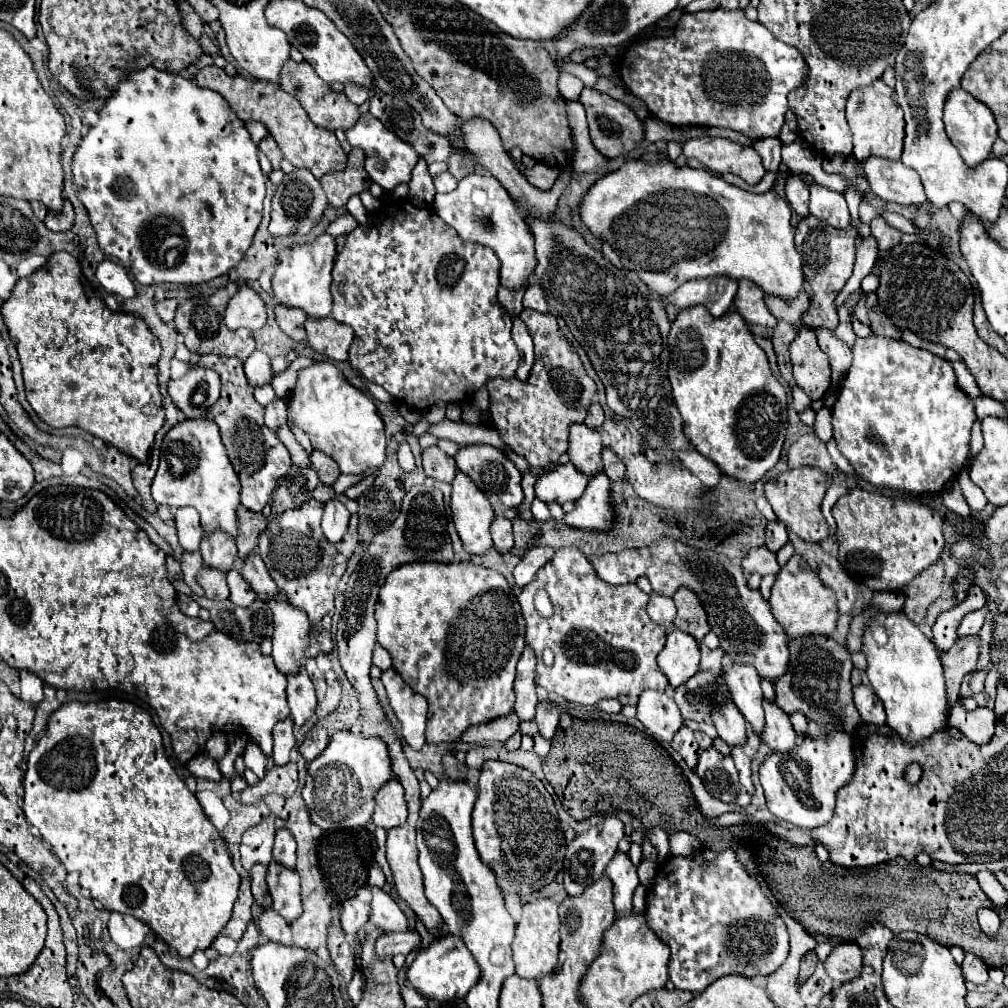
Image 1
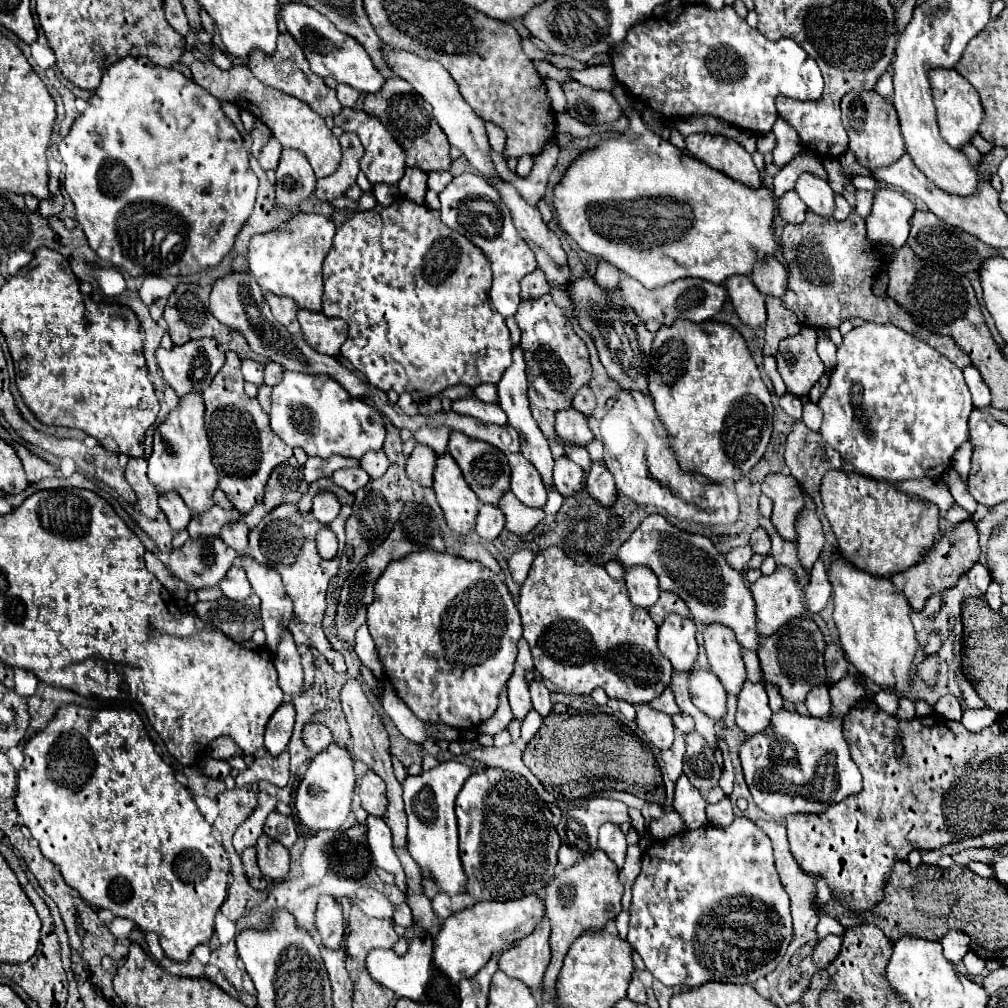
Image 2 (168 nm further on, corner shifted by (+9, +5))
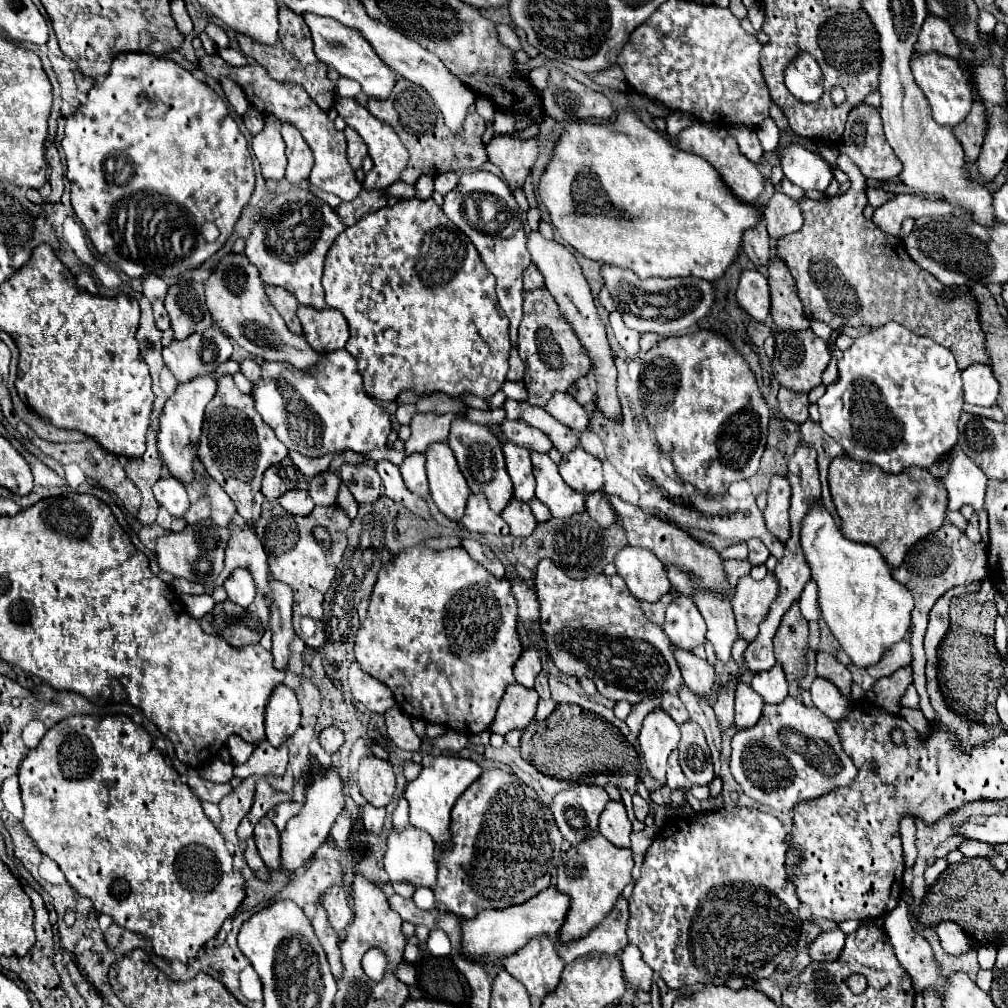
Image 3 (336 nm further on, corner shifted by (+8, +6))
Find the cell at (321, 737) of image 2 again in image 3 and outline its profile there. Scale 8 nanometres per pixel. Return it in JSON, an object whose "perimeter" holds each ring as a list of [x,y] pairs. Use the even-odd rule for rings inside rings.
{"perimeter":[[[327,727],[327,729],[319,735],[319,741],[321,741],[321,747],[323,747],[327,753],[335,753],[335,751],[343,745],[343,731],[339,731],[337,727]]]}

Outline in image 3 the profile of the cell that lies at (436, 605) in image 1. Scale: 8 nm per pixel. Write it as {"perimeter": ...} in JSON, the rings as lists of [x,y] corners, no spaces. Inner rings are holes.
{"perimeter":[[[417,545],[405,549],[379,571],[367,617],[357,629],[353,653],[367,675],[389,685],[399,709],[409,717],[427,717],[423,721],[439,723],[465,735],[481,733],[495,719],[505,689],[515,683],[513,665],[523,653],[511,583],[485,573],[463,547],[433,551]]]}

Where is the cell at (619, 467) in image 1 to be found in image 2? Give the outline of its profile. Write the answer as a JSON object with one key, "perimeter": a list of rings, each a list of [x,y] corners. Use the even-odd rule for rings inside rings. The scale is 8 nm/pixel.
{"perimeter":[[[592,462],[592,468],[586,478],[586,490],[592,494],[592,498],[602,502],[604,506],[610,506],[618,494],[612,472],[600,462]]]}

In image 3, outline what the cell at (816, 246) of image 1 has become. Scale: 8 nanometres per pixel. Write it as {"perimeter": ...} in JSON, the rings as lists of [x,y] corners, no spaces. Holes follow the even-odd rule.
{"perimeter":[[[843,153],[839,155],[837,163],[841,169],[849,169],[849,181],[851,181],[849,191],[845,191],[843,195],[825,197],[821,201],[803,197],[799,203],[805,219],[803,227],[797,233],[785,235],[777,241],[777,255],[783,261],[787,261],[789,271],[797,281],[799,299],[803,301],[807,319],[823,321],[831,329],[841,329],[845,325],[851,327],[867,325],[869,329],[877,329],[889,321],[897,321],[909,331],[931,337],[933,341],[947,347],[955,355],[955,361],[961,371],[973,363],[991,365],[991,359],[985,351],[985,333],[981,331],[981,323],[979,323],[977,299],[973,297],[973,293],[969,293],[969,287],[947,289],[907,255],[901,237],[891,237],[881,229],[877,229],[873,221],[867,221],[863,217],[863,209],[867,205],[865,177],[857,173],[853,161],[849,161],[849,157],[845,159]]]}

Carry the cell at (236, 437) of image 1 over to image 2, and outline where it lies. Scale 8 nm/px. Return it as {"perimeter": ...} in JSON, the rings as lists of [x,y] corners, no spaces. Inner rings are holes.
{"perimeter":[[[232,350],[224,352],[226,362],[220,368],[220,372],[214,376],[212,384],[202,392],[204,404],[206,404],[206,430],[208,430],[208,438],[210,438],[210,448],[212,448],[212,460],[218,466],[220,472],[220,488],[226,492],[226,496],[232,500],[234,508],[240,510],[242,514],[248,514],[256,504],[262,502],[264,498],[264,488],[266,482],[270,478],[270,472],[282,464],[284,460],[288,460],[292,456],[292,448],[276,438],[276,434],[272,434],[270,426],[268,426],[268,414],[260,408],[256,398],[248,398],[244,392],[244,376],[240,372],[240,356]]]}

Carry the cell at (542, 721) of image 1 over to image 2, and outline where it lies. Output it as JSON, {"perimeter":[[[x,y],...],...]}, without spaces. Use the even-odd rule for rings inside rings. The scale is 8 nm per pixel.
{"perimeter":[[[532,682],[532,684],[530,684],[530,692],[532,692],[534,710],[536,710],[540,716],[546,716],[546,714],[552,710],[550,690],[544,686],[544,682]]]}

